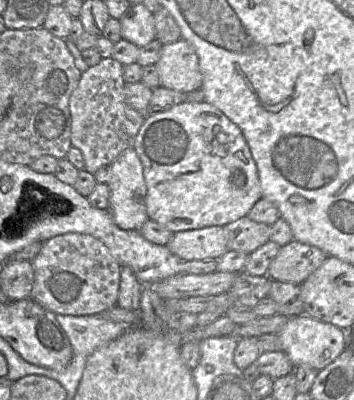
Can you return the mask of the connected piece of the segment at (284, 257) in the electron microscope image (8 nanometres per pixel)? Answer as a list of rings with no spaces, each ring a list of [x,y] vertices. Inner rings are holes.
[[[293,239],[280,247],[266,275],[272,280],[301,284],[327,257],[320,248]]]

